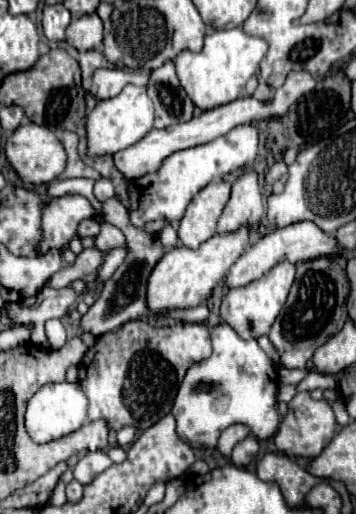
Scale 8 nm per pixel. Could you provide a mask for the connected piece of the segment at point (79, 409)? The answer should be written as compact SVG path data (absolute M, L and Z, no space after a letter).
M78 382L46 384L28 400L26 430L36 444L52 442L56 438L62 438L62 436L78 430L86 422L86 415L90 416L86 412L88 406L90 406L90 402Z

